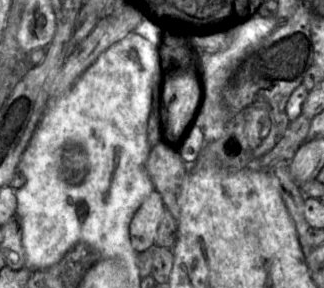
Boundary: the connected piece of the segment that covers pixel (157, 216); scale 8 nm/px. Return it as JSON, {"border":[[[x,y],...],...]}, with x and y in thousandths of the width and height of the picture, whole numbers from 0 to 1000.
{"border":[[[475,660],[417,736],[398,788],[404,851],[423,878],[478,854],[485,802],[509,729],[503,688]]]}

